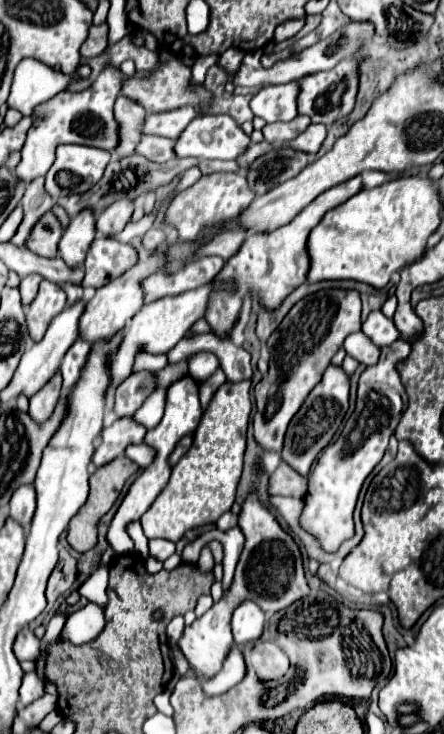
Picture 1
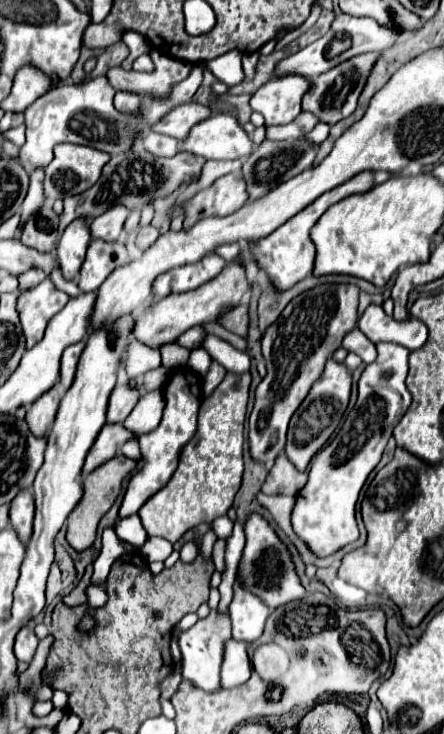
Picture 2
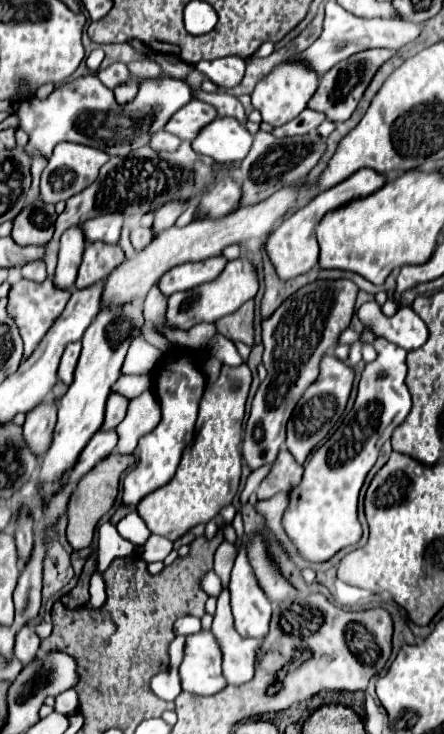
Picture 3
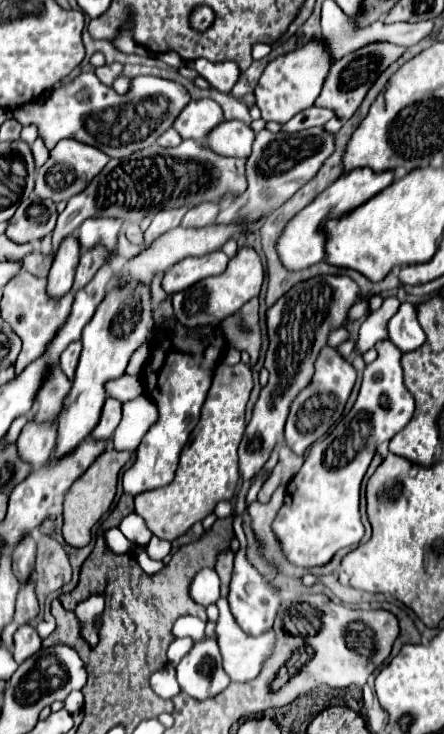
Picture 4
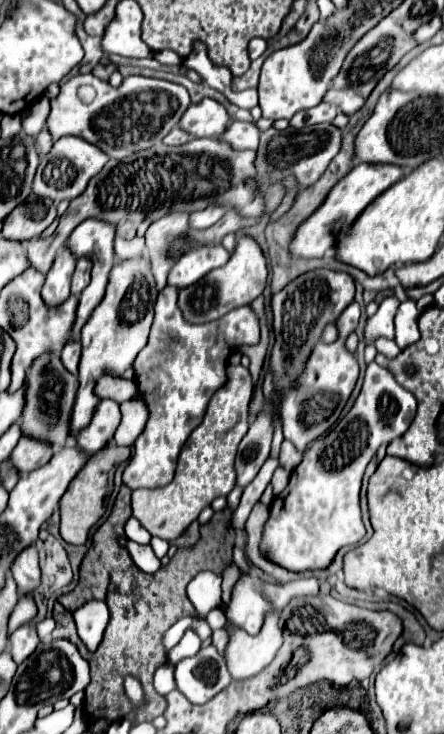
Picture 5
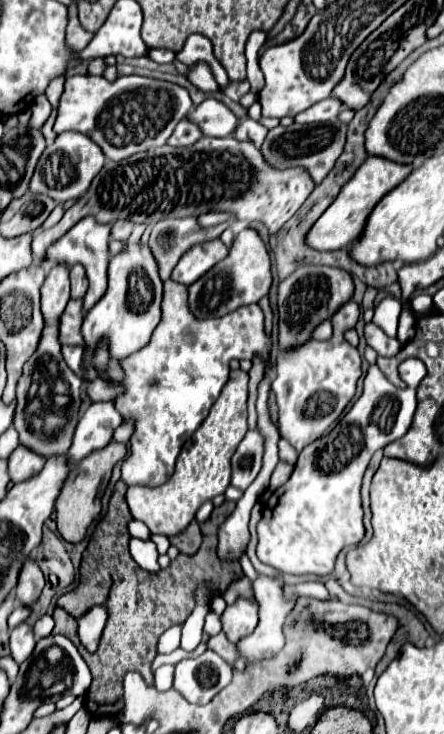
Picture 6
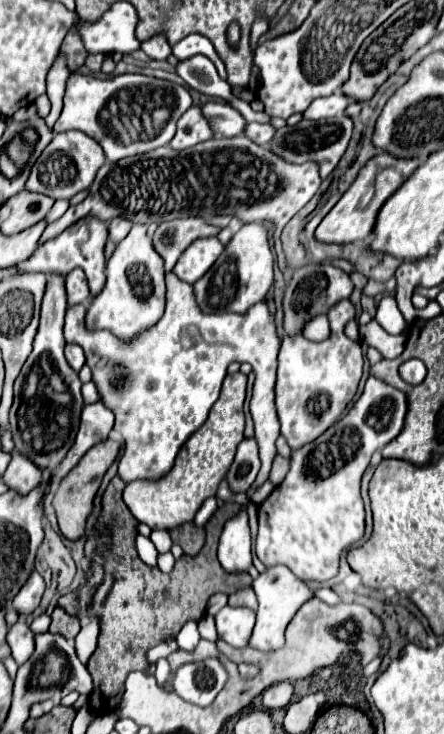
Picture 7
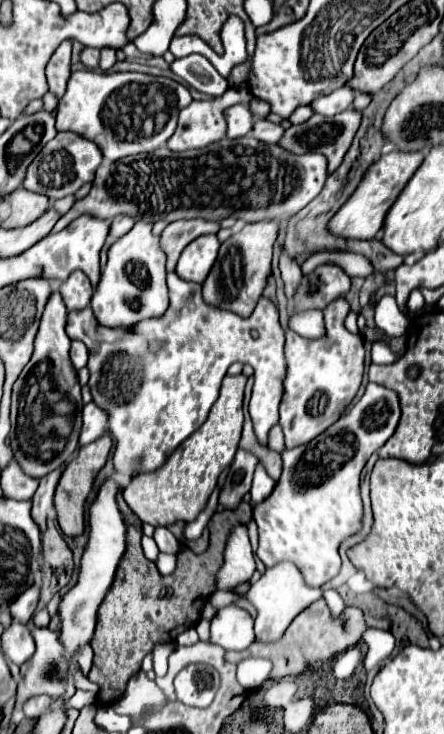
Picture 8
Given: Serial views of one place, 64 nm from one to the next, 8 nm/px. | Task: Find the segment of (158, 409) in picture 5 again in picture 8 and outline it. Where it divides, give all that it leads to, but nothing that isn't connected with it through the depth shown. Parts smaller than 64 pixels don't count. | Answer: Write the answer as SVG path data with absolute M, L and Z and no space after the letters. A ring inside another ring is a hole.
M168 272L166 282L169 290L170 306L166 314L158 320L148 320L134 330L110 330L98 326L90 306L84 310L68 312L68 336L72 340L82 340L88 348L88 370L90 388L94 404L110 414L110 432L116 440L114 448L114 468L118 478L128 484L132 478L144 472L158 470L166 464L170 454L194 432L198 430L212 404L218 400L222 378L226 376L232 362L250 364L254 368L254 384L249 402L249 414L254 422L256 438L262 446L268 446L270 430L278 424L278 404L282 396L282 378L286 374L284 362L284 330L278 322L278 310L268 298L260 298L258 306L248 318L240 318L228 310L214 310L202 302L200 284L186 282L178 278L176 272ZM242 524L234 526L232 534L228 536L224 548L224 566L216 576L218 590L230 590L230 586L238 586L240 582L250 580L254 572L254 556L248 540L248 528Z

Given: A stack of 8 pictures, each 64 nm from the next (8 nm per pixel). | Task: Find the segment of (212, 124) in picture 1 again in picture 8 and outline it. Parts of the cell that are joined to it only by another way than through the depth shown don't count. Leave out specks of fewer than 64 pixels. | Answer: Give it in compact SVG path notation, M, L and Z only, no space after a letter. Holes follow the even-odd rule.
M266 120L254 122L254 128L252 128L252 136L258 138L260 142L266 142L266 144L276 144L282 134L284 134L284 128L280 124L272 124Z

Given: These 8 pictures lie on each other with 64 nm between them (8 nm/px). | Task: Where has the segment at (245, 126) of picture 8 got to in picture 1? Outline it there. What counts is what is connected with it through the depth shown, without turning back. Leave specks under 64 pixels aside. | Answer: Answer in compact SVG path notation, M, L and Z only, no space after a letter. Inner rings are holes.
M184 106L182 110L170 110L160 114L148 114L142 124L142 134L156 134L176 140L182 130L190 124L190 120L198 114L198 110L190 110L190 106Z

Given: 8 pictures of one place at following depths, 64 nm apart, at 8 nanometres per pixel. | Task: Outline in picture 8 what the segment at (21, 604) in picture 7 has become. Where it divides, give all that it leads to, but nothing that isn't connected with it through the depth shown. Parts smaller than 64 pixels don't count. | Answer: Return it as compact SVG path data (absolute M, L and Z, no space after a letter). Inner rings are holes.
M32 584L26 592L22 592L22 594L12 602L12 606L10 606L12 618L18 620L18 622L28 624L30 618L34 616L34 612L36 612L38 598L40 598L40 586L38 586L38 584Z

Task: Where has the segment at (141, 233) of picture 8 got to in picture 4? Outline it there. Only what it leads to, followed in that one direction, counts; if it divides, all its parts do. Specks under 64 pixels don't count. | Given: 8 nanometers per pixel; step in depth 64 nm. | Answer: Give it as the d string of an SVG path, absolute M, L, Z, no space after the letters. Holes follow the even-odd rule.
M124 286L112 288L102 304L98 306L94 318L82 330L82 354L76 368L70 394L64 398L62 412L58 416L58 442L50 460L62 460L84 442L96 428L106 396L106 382L120 378L126 370L130 354L146 340L146 332L152 328L150 310L150 290L148 286Z

